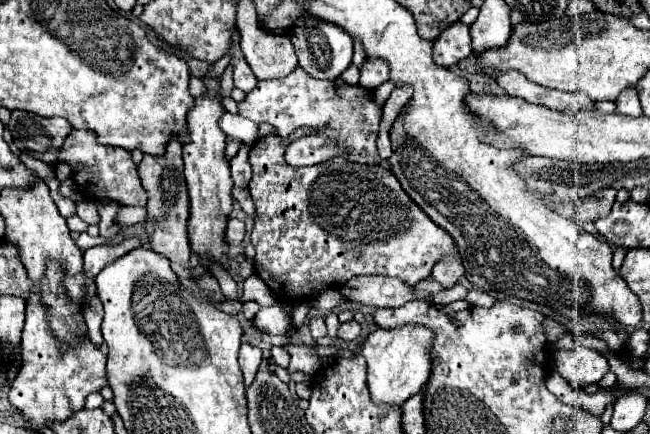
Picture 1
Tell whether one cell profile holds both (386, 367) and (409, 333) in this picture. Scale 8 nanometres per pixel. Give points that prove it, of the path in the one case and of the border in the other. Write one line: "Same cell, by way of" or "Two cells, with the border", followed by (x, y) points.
Same cell, by way of (395, 353)

